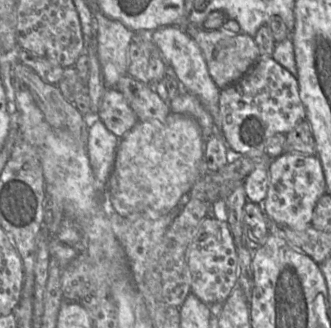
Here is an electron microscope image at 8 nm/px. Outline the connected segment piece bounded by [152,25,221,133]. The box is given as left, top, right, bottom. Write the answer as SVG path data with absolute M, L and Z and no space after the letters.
M175 25L160 27L152 31L152 41L166 64L170 65L174 70L183 89L197 96L211 114L216 131L220 133L221 119L218 102L221 89L211 78L198 44L185 30Z

